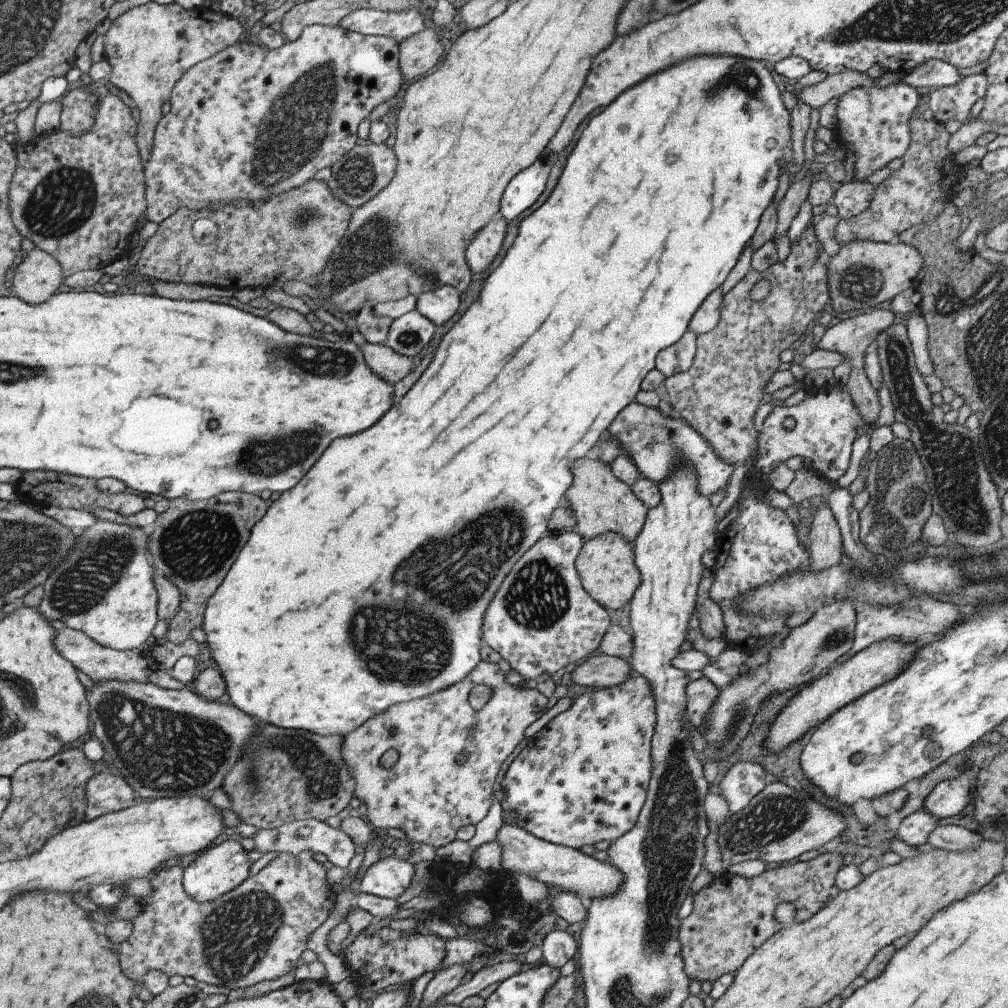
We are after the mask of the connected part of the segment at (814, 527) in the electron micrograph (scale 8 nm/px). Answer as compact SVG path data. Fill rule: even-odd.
M827 501L820 504L808 527L807 536L814 542L808 556L809 566L821 570L840 563L842 559L842 538L836 520L827 508Z

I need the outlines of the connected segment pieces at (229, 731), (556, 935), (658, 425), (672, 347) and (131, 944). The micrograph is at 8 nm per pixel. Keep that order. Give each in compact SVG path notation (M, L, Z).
M110 680L93 684L90 690L84 692L89 707L88 720L93 722L89 734L97 738L107 756L111 757L116 774L133 789L137 800L188 795L201 795L209 799L220 785L223 775L240 757L242 744L258 729L258 720L233 705L203 700L186 688L165 689L149 681L124 683Z
M551 931L542 941L541 963L561 968L569 958L575 958L577 943L566 931Z
M635 400L627 403L615 415L602 440L605 438L619 442L621 454L626 453L639 474L654 483L665 478L675 465L689 463L698 476L698 491L707 498L712 492L721 490L727 484L733 469L732 465L725 464L716 456L699 433L675 414L667 418L659 414L655 407L640 405Z
M686 329L677 342L666 346L655 356L655 368L665 377L683 372L691 366L695 349L696 334Z
M301 851L296 855L291 853L279 853L269 864L266 864L259 872L249 875L243 882L240 882L235 888L229 890L223 895L219 895L212 901L205 901L204 903L198 903L191 895L188 895L182 887L182 869L177 862L169 863L159 867L153 874L149 874L147 879L151 884L151 893L147 896L143 896L140 900L141 910L139 915L131 918L130 923L132 926L130 935L125 938L123 942L117 945L118 949L118 965L121 969L121 974L128 979L139 983L140 978L147 971L161 971L165 976L173 976L178 974L179 976L191 976L196 981L205 982L205 984L214 984L215 986L226 986L230 990L242 989L243 987L250 987L251 985L276 979L287 973L292 973L295 969L295 962L299 960L299 954L303 952L305 947L305 939L309 936L310 932L313 932L317 926L319 926L332 911L335 903L335 895L337 890L334 886L323 882L326 870L324 870L321 864L313 861L313 853L311 851Z

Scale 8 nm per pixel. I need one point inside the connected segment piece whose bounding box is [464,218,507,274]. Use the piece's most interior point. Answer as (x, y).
(484, 246)

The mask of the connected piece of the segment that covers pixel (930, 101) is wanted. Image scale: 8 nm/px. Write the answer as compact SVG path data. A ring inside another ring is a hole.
M984 73L969 74L954 85L931 90L927 95L927 108L938 123L944 124L947 120L965 122L971 106L985 94L986 86Z

